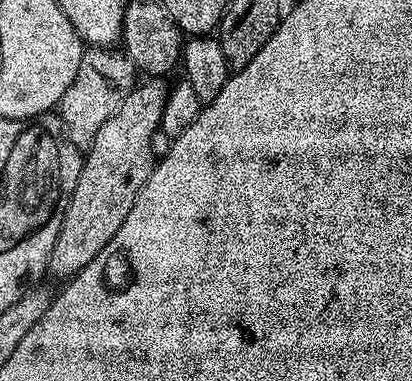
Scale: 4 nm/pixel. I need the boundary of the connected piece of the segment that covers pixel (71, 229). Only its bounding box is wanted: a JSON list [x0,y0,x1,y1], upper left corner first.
[48,79,170,279]

